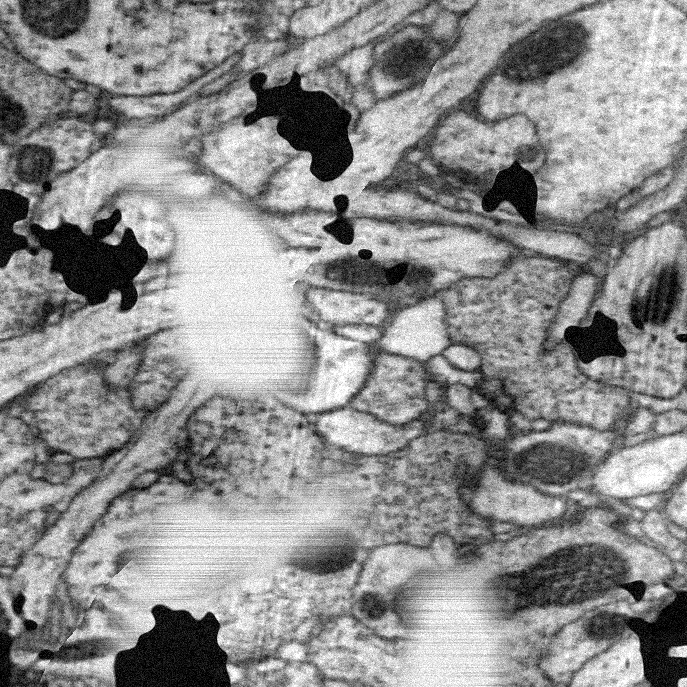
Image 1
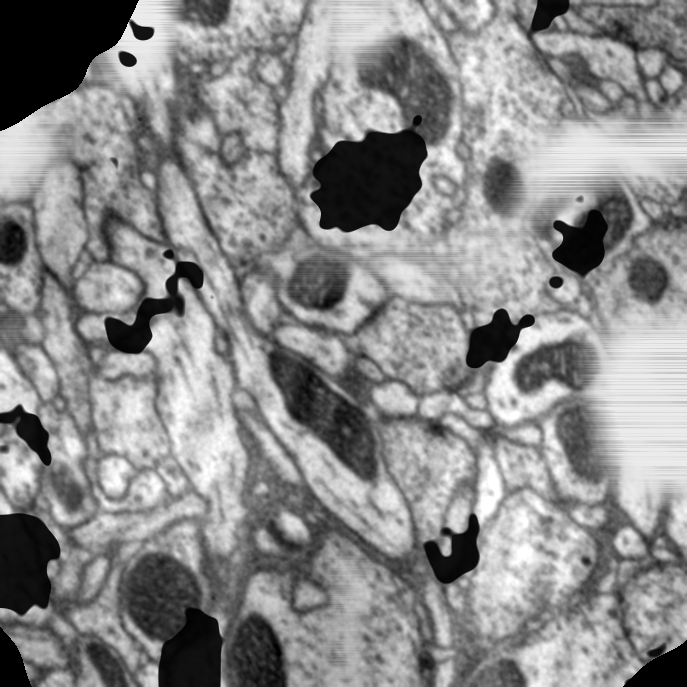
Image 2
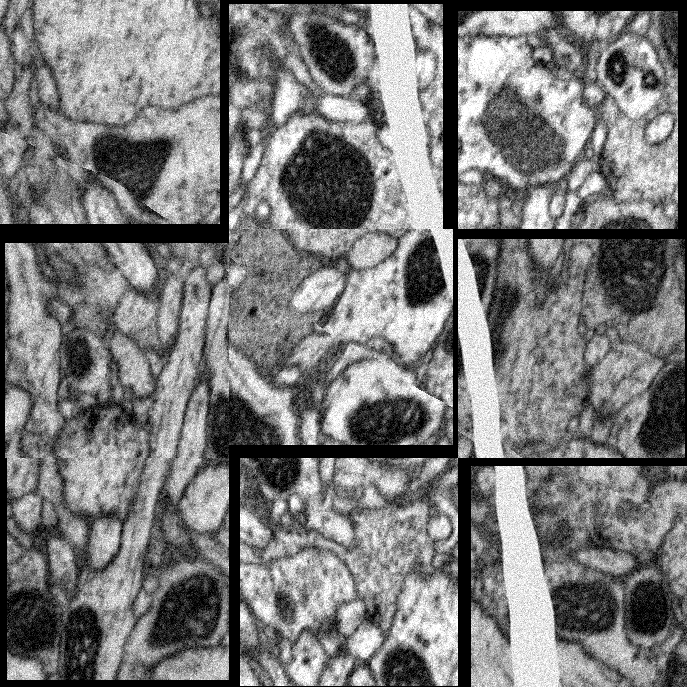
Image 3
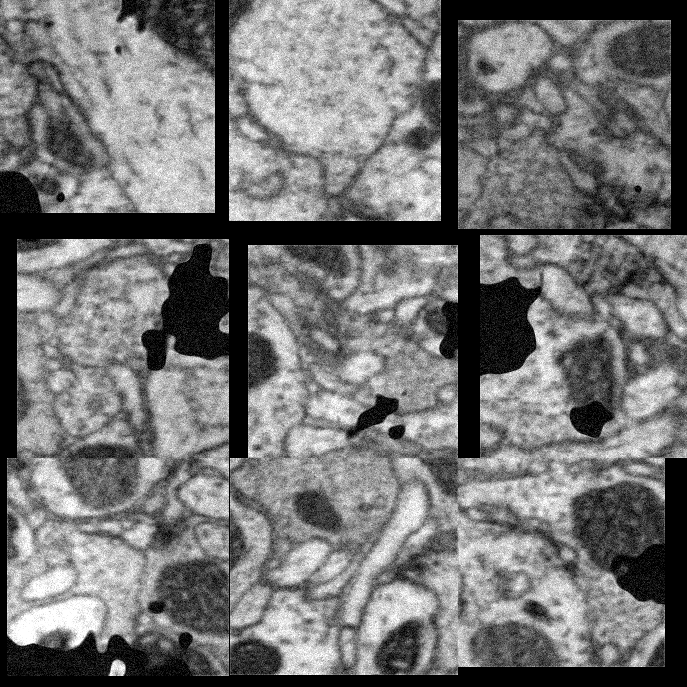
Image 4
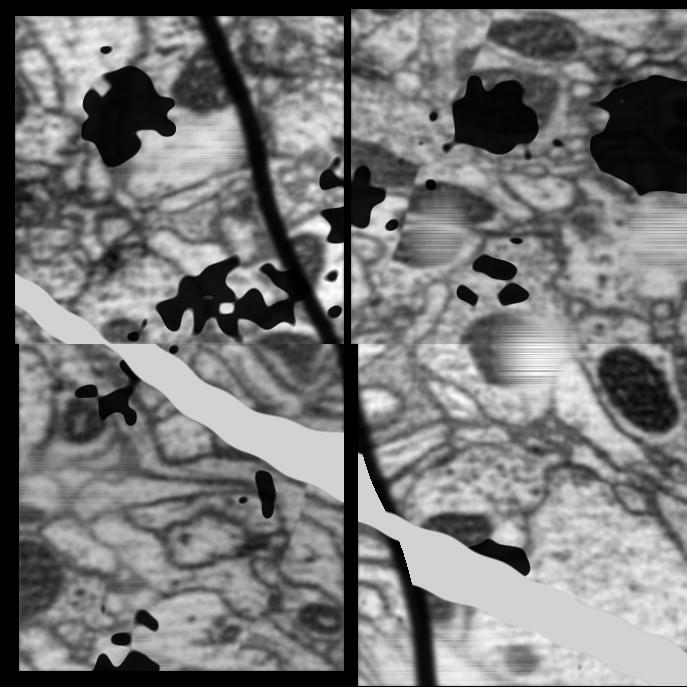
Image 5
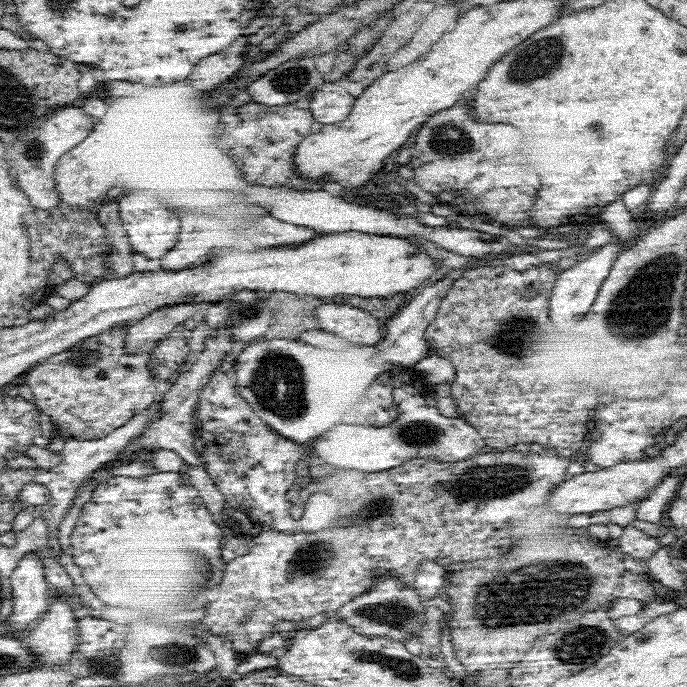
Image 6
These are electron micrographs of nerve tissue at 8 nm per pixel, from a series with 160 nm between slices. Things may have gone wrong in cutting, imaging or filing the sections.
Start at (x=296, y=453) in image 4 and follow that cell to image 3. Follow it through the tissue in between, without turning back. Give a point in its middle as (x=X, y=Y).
(x=237, y=410)

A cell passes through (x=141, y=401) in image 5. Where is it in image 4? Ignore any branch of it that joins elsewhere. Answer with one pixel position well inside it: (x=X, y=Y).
(x=528, y=180)

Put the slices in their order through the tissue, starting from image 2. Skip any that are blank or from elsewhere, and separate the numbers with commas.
2, 1, 6, 5, 3, 4

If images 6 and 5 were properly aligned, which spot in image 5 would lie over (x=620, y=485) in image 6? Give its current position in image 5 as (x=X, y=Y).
(x=610, y=202)

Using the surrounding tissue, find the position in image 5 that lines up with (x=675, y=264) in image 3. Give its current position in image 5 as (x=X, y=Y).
(x=494, y=56)

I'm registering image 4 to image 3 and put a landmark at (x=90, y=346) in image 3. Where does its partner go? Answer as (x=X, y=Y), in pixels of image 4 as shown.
(x=418, y=330)

